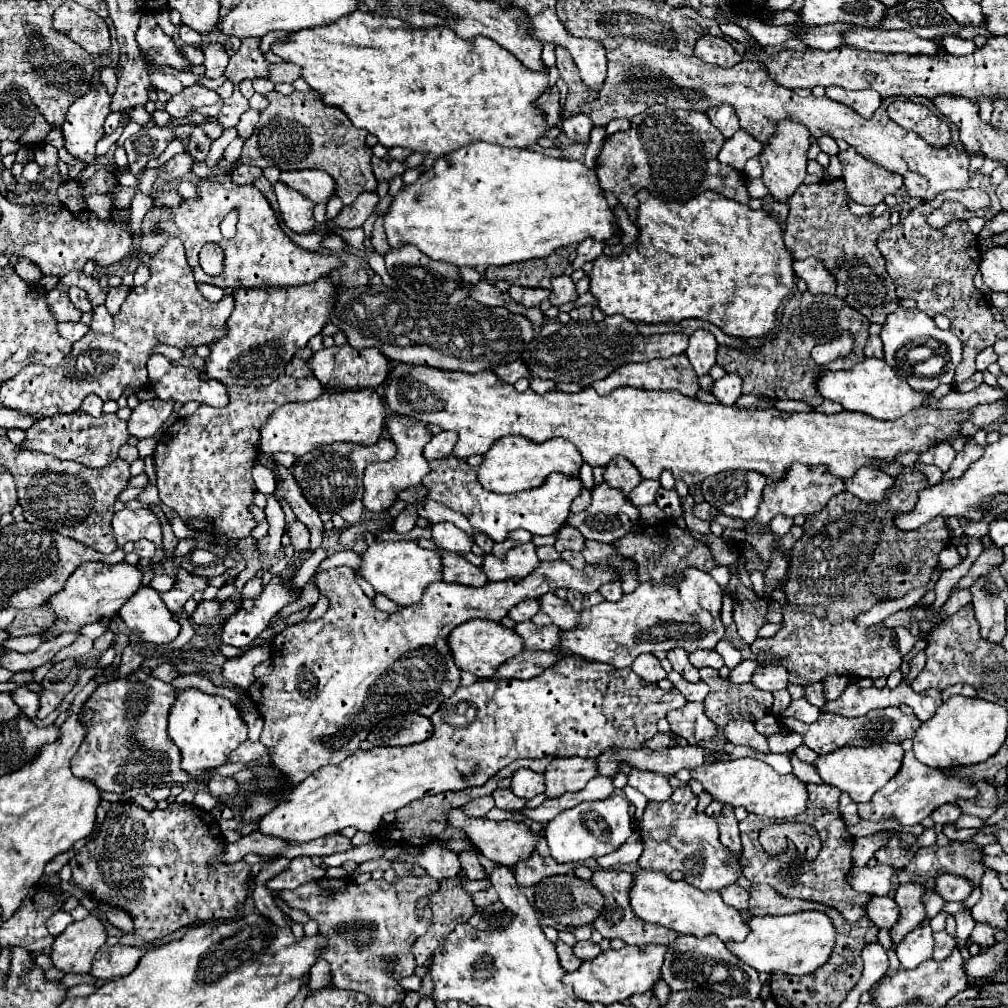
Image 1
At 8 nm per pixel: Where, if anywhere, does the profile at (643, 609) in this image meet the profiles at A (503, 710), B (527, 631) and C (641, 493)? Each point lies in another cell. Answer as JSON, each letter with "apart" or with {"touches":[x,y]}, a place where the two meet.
{"A":{"touches":[599,662]},"B":{"touches":[558,641]},"C":"apart"}

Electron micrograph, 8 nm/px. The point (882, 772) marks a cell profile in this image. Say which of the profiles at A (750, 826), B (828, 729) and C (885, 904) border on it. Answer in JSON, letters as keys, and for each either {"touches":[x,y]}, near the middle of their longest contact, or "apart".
{"A":{"touches":[833,785]},"B":{"touches":[860,746]},"C":"apart"}

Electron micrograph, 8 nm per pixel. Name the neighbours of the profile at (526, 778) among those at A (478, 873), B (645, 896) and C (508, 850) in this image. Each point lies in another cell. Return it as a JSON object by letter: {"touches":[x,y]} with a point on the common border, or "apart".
{"A":"apart","B":"apart","C":"apart"}

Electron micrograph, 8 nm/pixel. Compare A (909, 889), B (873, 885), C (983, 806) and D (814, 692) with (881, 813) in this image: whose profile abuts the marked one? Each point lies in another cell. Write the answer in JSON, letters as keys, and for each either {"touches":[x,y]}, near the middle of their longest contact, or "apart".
{"A":"apart","B":"apart","C":{"touches":[971,799]},"D":"apart"}

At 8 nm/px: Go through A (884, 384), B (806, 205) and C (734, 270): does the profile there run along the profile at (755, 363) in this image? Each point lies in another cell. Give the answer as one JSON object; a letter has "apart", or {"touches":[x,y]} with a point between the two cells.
{"A":{"touches":[818,379]},"B":{"touches":[853,308]},"C":{"touches":[787,298]}}

